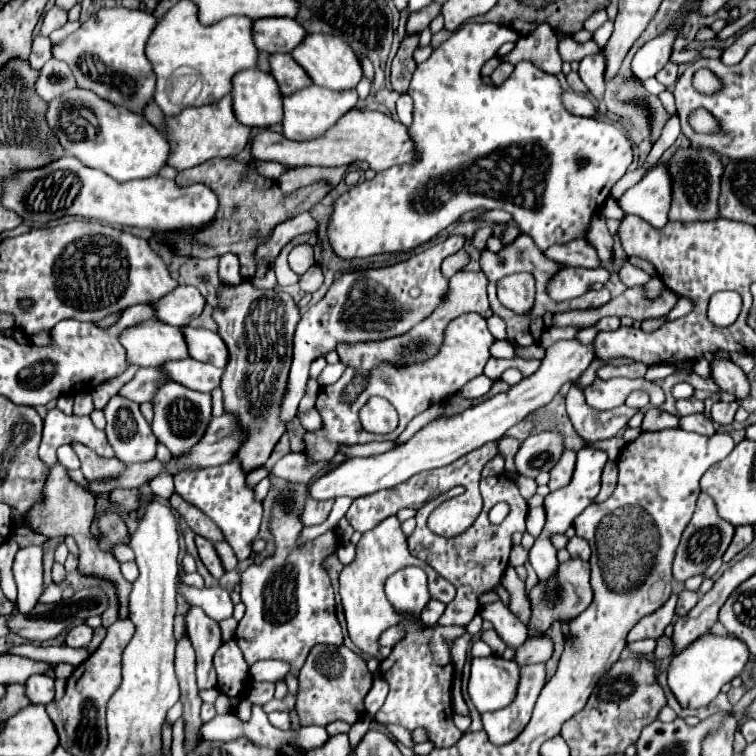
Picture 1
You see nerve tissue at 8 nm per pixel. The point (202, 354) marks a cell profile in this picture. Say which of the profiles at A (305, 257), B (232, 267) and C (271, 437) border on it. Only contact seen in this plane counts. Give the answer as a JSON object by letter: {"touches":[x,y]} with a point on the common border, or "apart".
{"A":"apart","B":"apart","C":{"touches":[225,347]}}

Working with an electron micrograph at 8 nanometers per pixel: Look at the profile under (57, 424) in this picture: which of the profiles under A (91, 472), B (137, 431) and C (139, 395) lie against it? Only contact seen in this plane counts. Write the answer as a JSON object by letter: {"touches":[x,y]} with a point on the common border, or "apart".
{"A":{"touches":[92,450]},"B":{"touches":[109,443]},"C":"apart"}

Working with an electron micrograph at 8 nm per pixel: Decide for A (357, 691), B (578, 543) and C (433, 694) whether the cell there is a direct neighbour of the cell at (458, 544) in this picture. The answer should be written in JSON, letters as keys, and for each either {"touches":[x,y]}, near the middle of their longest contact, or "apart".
{"A":"apart","B":"apart","C":{"touches":[451,624]}}

